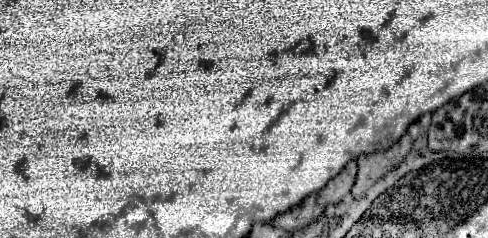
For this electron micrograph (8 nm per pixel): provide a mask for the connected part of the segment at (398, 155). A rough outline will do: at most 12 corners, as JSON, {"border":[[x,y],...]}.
{"border":[[406,133],[386,151],[358,157],[352,195],[360,197],[378,177],[408,155]]}

